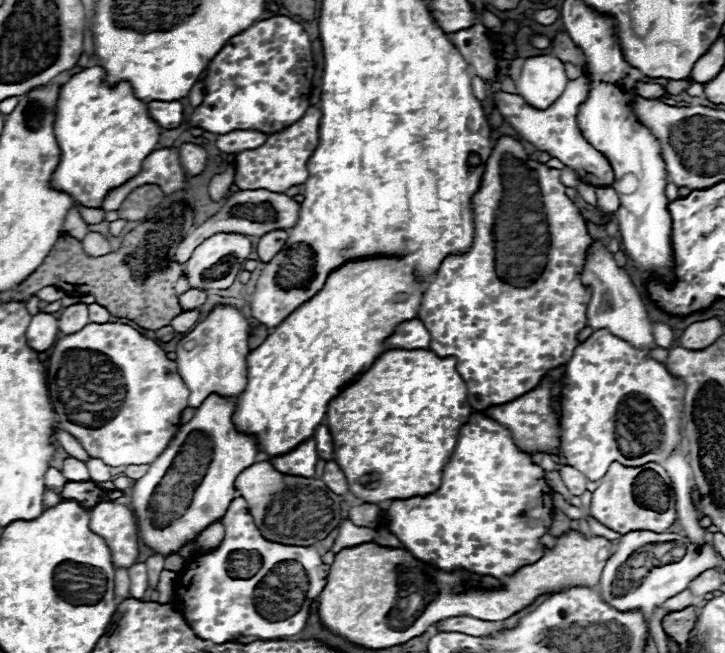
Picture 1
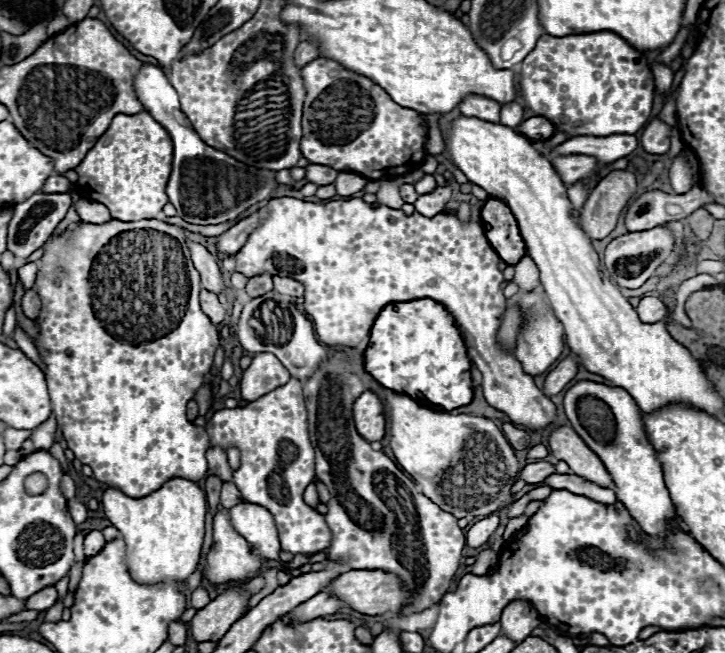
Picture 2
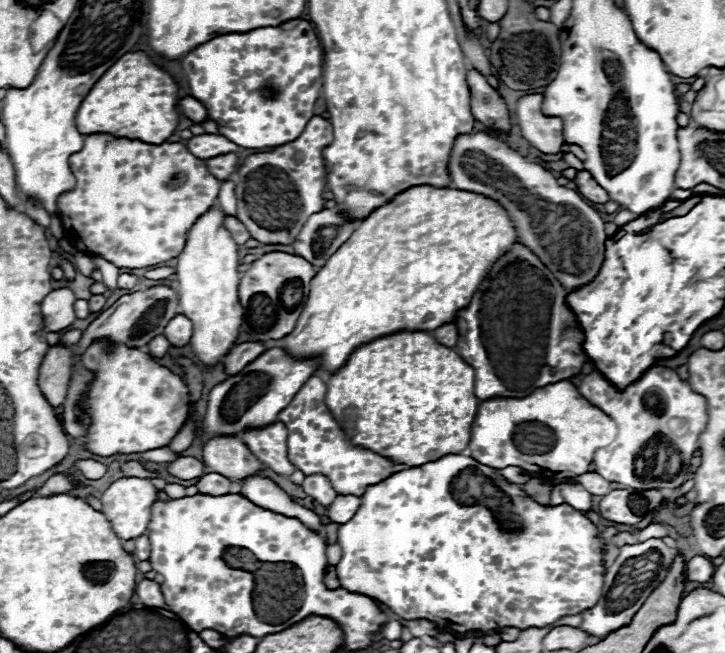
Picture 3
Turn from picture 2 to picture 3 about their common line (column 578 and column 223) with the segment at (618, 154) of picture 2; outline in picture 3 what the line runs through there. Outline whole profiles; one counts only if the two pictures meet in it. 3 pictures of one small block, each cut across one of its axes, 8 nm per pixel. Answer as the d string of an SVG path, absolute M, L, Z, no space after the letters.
M200 134L200 136L192 136L186 142L188 150L202 160L220 156L220 154L230 154L230 152L240 152L238 144L230 142L228 138L220 136L220 134Z

